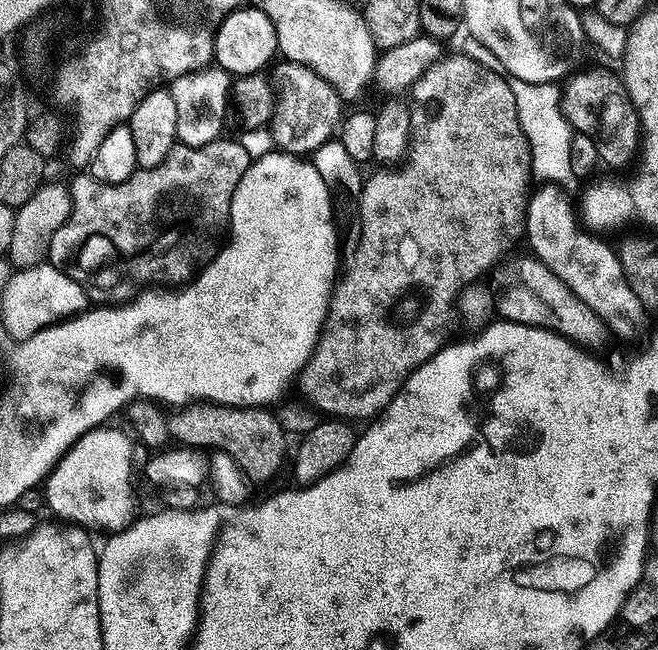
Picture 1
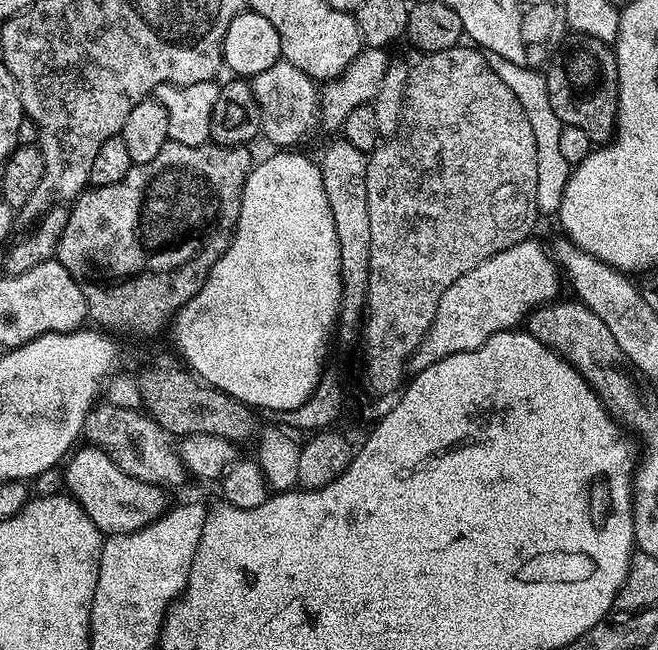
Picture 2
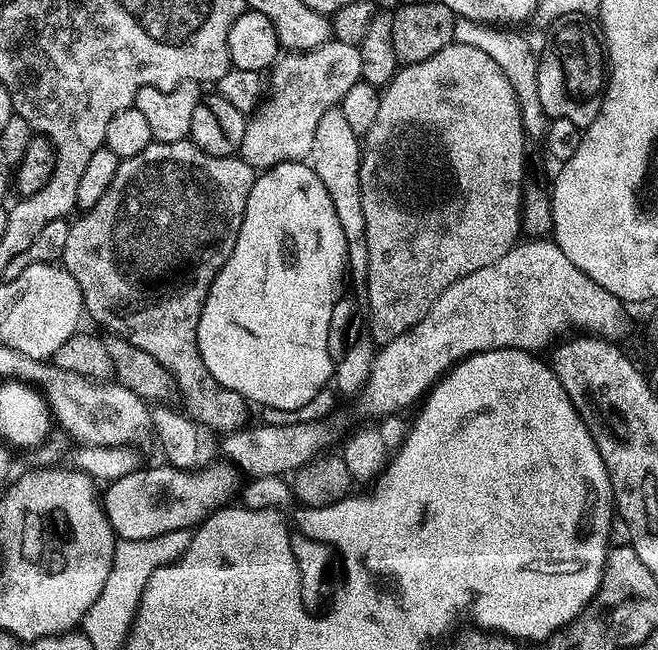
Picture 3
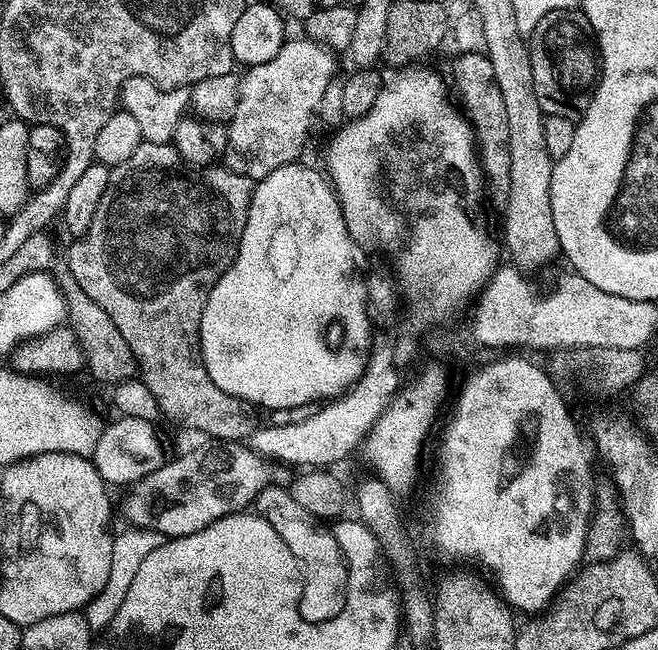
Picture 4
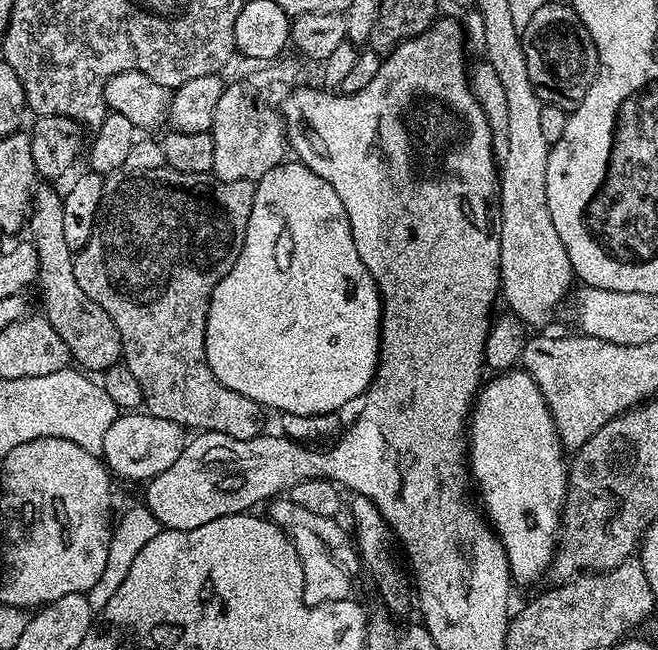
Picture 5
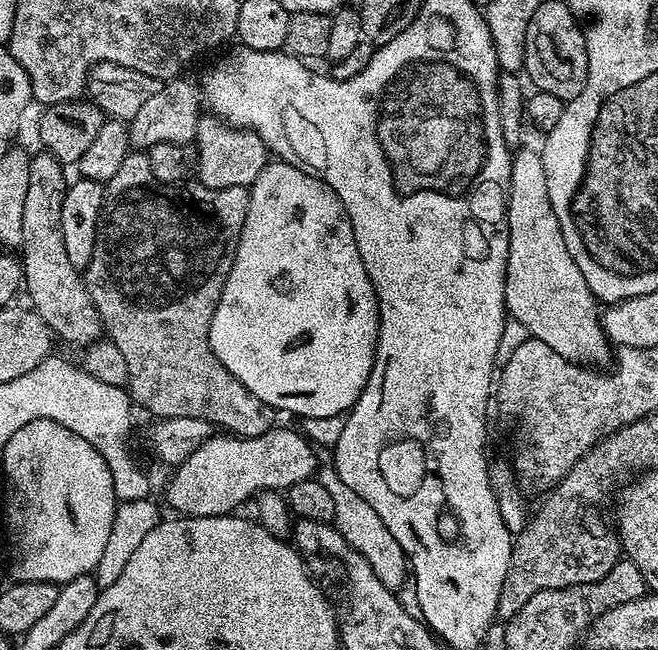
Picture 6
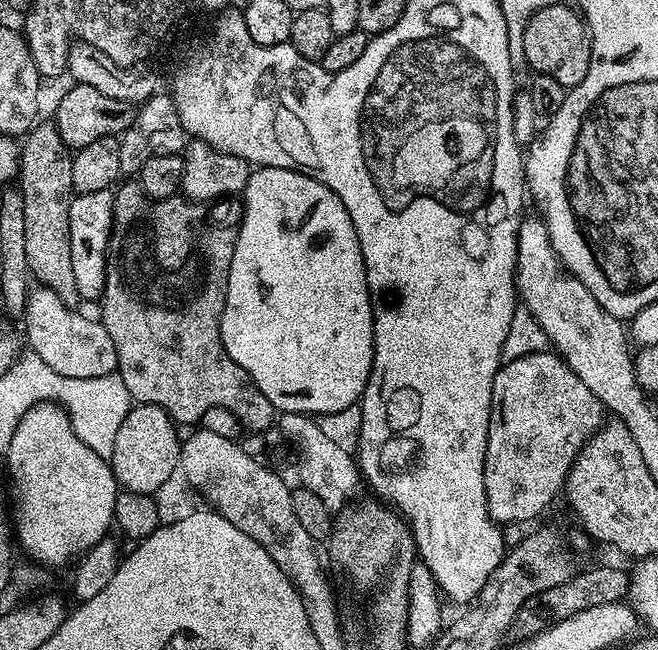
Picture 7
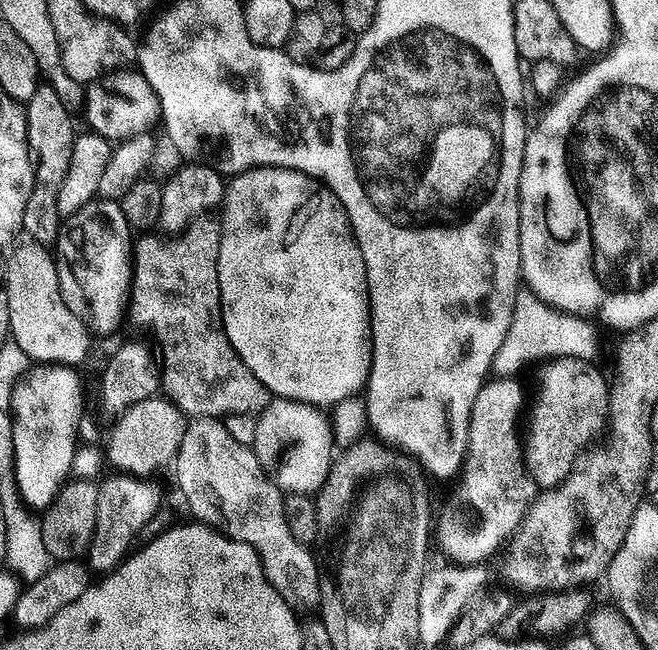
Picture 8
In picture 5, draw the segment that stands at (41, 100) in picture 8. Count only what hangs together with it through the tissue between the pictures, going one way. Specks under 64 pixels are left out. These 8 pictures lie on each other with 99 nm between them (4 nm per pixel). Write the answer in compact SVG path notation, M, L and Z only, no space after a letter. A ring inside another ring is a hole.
M37 187L32 193L32 208L28 219L28 234L31 234L30 242L34 250L38 250L38 274L36 284L40 288L40 300L44 303L43 315L58 332L58 336L66 342L69 348L71 359L75 361L81 369L87 370L92 374L102 374L110 366L121 363L122 353L120 350L120 335L106 310L94 298L86 295L86 290L78 286L78 278L74 278L74 262L72 261L74 249L66 246L66 233L62 227L62 214L64 213L64 198L58 191L52 188Z

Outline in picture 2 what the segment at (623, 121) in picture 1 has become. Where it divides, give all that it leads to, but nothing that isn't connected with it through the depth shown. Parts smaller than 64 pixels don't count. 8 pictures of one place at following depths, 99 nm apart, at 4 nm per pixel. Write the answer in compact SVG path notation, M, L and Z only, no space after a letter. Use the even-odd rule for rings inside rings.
M572 34L560 41L546 64L550 106L563 125L578 126L594 142L606 142L614 134L618 110L616 53L598 38Z

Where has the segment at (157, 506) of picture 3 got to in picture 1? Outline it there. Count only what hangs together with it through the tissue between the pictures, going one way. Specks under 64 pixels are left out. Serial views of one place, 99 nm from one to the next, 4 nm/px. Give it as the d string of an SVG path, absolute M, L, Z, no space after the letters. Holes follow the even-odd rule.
M112 426L94 428L80 437L80 441L48 473L42 488L47 511L56 515L53 517L85 530L101 528L104 534L121 532L137 515L132 480L124 469L124 436L108 427Z

